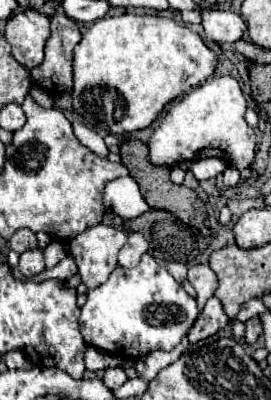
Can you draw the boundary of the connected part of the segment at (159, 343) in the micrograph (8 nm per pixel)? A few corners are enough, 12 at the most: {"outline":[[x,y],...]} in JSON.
{"outline":[[145,254],[87,292],[87,346],[175,348],[197,300]]}

